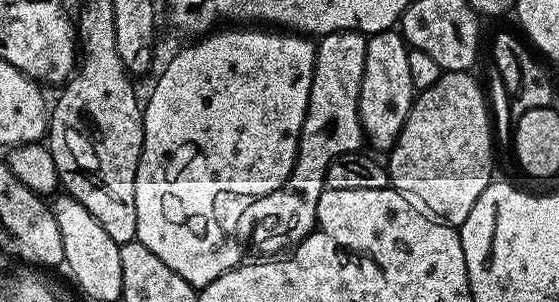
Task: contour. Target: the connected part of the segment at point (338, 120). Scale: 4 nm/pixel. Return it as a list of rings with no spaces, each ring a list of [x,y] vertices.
[[[338,31],[337,33],[329,33],[322,36],[318,40],[315,49],[315,68],[313,69],[313,85],[309,89],[309,105],[307,106],[307,116],[303,122],[303,128],[301,129],[301,137],[298,141],[297,157],[294,161],[294,167],[290,171],[289,177],[283,183],[284,191],[287,191],[285,187],[291,187],[291,180],[295,179],[295,187],[303,187],[303,191],[324,191],[326,187],[324,185],[325,172],[329,169],[329,161],[333,161],[333,157],[341,157],[341,153],[349,153],[350,151],[360,150],[364,146],[365,136],[363,133],[363,126],[359,120],[359,98],[361,97],[361,77],[365,73],[365,49],[367,48],[368,36],[362,35],[360,31]]]

